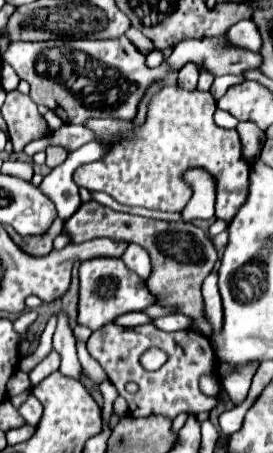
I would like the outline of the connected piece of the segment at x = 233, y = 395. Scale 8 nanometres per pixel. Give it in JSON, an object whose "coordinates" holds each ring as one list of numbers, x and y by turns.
{"coordinates":[[248,364,248,366,238,366,236,372,222,376,222,386,228,394,228,400,232,402,232,406,240,406,250,390,250,380,256,372,256,364]]}

